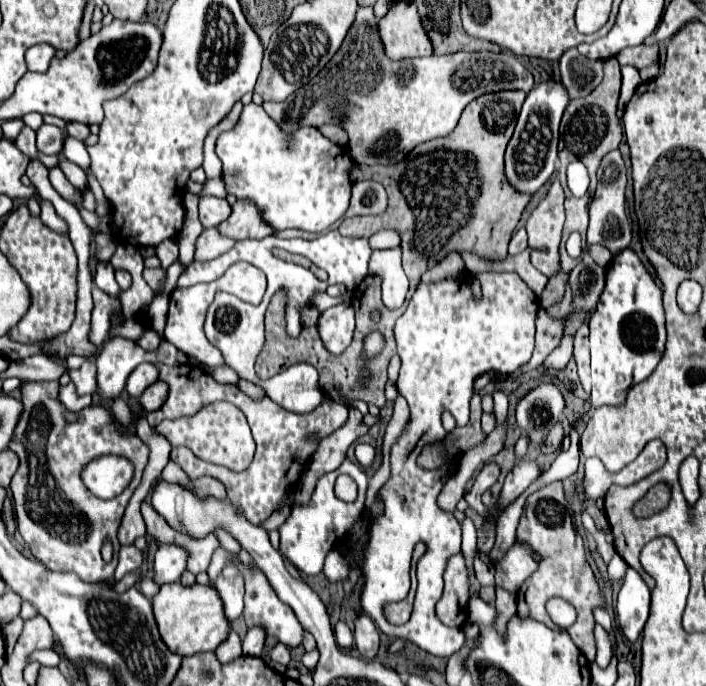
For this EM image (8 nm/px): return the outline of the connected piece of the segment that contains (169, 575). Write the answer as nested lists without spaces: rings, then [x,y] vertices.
[[[161,546],[155,552],[153,562],[153,582],[155,584],[167,584],[167,582],[179,582],[187,562],[187,552],[179,546]]]

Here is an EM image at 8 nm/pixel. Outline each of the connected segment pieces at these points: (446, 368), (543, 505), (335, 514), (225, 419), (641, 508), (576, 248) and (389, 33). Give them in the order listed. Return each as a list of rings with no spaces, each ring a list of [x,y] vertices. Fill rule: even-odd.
[[[483,272],[481,276],[483,286],[483,298],[481,302],[475,302],[467,284],[467,274],[461,274],[459,278],[449,278],[439,284],[419,284],[413,298],[409,300],[409,306],[401,318],[395,322],[395,340],[397,340],[397,352],[401,356],[401,372],[397,380],[397,390],[403,394],[403,398],[409,404],[411,418],[397,438],[397,442],[391,446],[391,478],[381,486],[377,492],[377,500],[383,504],[383,514],[375,516],[369,526],[369,538],[363,548],[361,558],[357,560],[357,566],[363,572],[365,586],[361,592],[361,614],[367,614],[373,618],[377,628],[389,636],[389,638],[405,638],[417,644],[419,648],[435,654],[435,656],[451,656],[457,652],[463,642],[465,634],[461,628],[449,628],[443,626],[435,616],[435,604],[441,598],[443,592],[443,572],[447,558],[453,554],[459,554],[461,550],[461,526],[455,520],[451,512],[443,512],[437,506],[437,496],[443,490],[443,484],[447,484],[449,478],[457,472],[457,458],[445,460],[435,470],[423,470],[417,466],[417,456],[421,454],[423,446],[435,444],[447,436],[445,428],[441,426],[441,414],[443,410],[449,410],[457,426],[465,426],[469,422],[469,398],[473,394],[473,380],[479,374],[485,374],[489,370],[497,370],[501,374],[509,374],[517,370],[521,364],[525,364],[531,358],[533,352],[533,338],[535,338],[535,316],[539,310],[539,300],[535,292],[517,276],[511,272],[499,274],[499,272]],[[417,542],[427,544],[427,552],[421,558],[419,564],[419,588],[415,596],[415,606],[411,620],[403,626],[393,626],[383,616],[383,602],[399,602],[409,592],[409,570],[411,570],[411,552]]]
[[[559,480],[539,488],[531,496],[527,496],[525,510],[523,510],[523,516],[517,526],[517,538],[519,538],[519,542],[531,544],[537,552],[541,552],[545,556],[545,560],[539,566],[539,580],[531,580],[531,596],[525,596],[525,604],[527,604],[529,618],[547,624],[549,628],[555,628],[555,624],[551,622],[551,618],[545,610],[547,600],[563,598],[565,602],[569,602],[577,612],[577,620],[569,628],[569,634],[571,634],[573,642],[577,644],[577,648],[585,654],[585,658],[589,662],[593,662],[595,660],[595,638],[593,638],[595,618],[593,618],[591,610],[595,606],[603,608],[601,590],[597,586],[591,566],[585,562],[583,540],[581,540],[581,536],[577,536],[571,516],[573,516],[573,508],[571,508],[569,500],[565,498],[563,482],[559,482]]]
[[[349,458],[343,460],[343,464],[325,474],[323,478],[319,478],[315,492],[311,496],[309,504],[297,504],[291,510],[291,516],[285,520],[285,524],[279,528],[281,534],[281,552],[307,576],[315,576],[323,570],[323,560],[327,556],[327,552],[333,548],[333,544],[337,540],[345,540],[347,532],[351,530],[351,526],[357,522],[357,518],[363,514],[363,502],[365,502],[365,490],[367,490],[367,476],[365,472],[353,464]],[[339,474],[347,474],[355,480],[357,484],[357,498],[353,504],[345,504],[343,500],[339,500],[333,492],[335,480]]]
[[[215,402],[199,410],[195,416],[183,416],[177,420],[163,420],[157,426],[157,432],[167,436],[173,446],[187,446],[201,460],[227,466],[235,472],[245,470],[255,454],[255,442],[251,438],[249,424],[239,408],[227,402]]]
[[[655,484],[647,496],[643,496],[643,500],[639,500],[635,506],[633,506],[633,514],[637,518],[645,518],[645,516],[651,516],[659,510],[663,510],[671,500],[671,486],[669,484]]]
[[[575,232],[569,236],[567,240],[567,252],[573,256],[573,258],[579,258],[582,253],[582,237]]]
[[[395,2],[379,20],[379,38],[391,60],[431,56],[433,46],[423,32],[419,12],[413,2]]]

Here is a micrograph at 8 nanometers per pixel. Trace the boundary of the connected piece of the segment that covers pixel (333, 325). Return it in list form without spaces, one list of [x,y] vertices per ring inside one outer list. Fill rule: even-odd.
[[[337,304],[321,312],[317,330],[323,340],[323,346],[331,354],[341,354],[351,344],[355,330],[355,314],[351,304]]]

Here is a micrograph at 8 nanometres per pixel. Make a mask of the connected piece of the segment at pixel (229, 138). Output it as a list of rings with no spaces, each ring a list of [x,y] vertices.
[[[253,102],[244,105],[241,118],[237,120],[235,128],[219,136],[217,156],[223,162],[223,182],[227,194],[233,194],[237,200],[251,200],[253,204],[257,204],[263,220],[273,230],[299,228],[307,232],[325,232],[335,220],[343,218],[349,206],[349,196],[351,196],[349,170],[353,164],[349,152],[327,140],[313,126],[303,126],[287,134],[269,118],[261,105]]]

